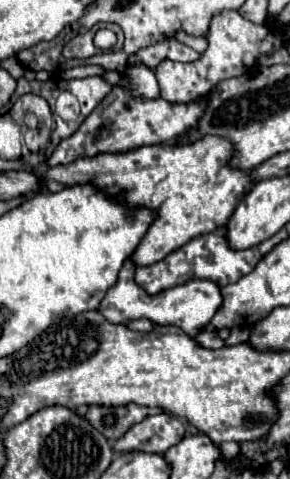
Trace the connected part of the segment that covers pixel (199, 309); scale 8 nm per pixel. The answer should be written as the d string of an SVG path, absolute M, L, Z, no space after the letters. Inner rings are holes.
M127 260L123 264L123 268L119 270L117 284L107 290L105 298L99 304L99 312L107 320L111 320L111 324L125 326L131 320L147 318L153 324L171 324L171 326L183 328L183 332L187 332L187 336L195 336L209 324L209 320L215 316L215 312L221 304L219 286L213 284L211 280L189 280L183 286L175 286L171 290L163 290L163 292L151 296L135 284L133 276L135 276L135 264L131 260Z

